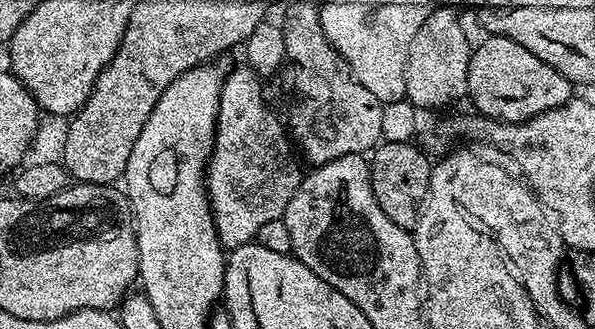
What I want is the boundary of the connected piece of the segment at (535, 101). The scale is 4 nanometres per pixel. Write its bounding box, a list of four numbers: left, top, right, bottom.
[467,35,573,123]

